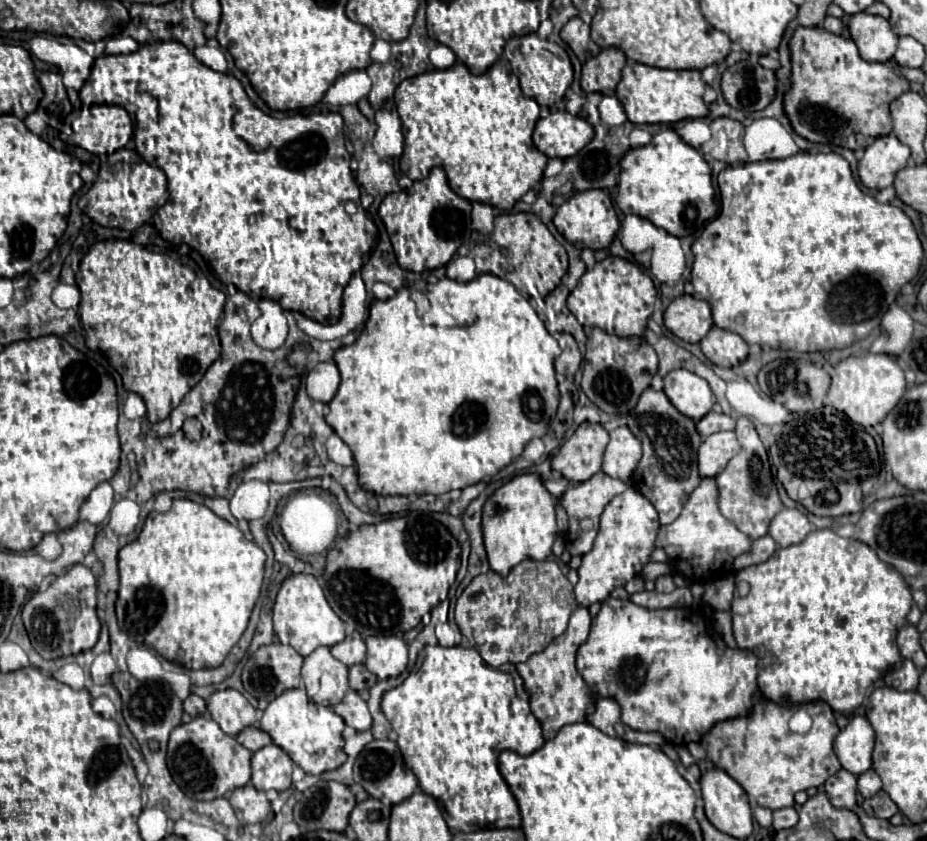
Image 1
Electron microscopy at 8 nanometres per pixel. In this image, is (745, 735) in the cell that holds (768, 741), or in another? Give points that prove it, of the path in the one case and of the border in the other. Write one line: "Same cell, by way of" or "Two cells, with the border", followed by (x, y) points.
Same cell, by way of (756, 738)

